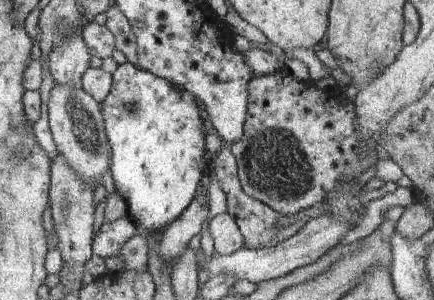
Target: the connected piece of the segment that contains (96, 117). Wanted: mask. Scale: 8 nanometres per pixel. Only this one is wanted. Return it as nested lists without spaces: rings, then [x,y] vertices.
[[[55,84],[49,90],[47,111],[48,127],[57,153],[73,172],[81,174],[80,178],[86,181],[92,191],[95,190],[110,160],[100,104],[80,88]]]

